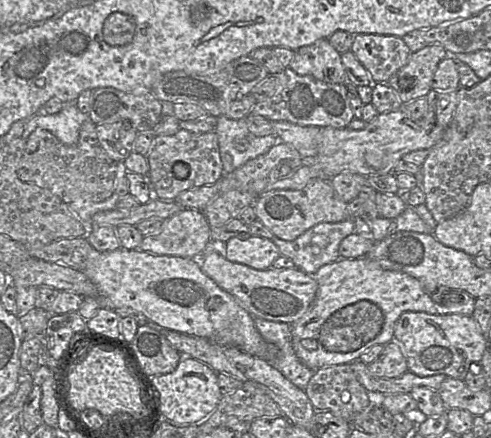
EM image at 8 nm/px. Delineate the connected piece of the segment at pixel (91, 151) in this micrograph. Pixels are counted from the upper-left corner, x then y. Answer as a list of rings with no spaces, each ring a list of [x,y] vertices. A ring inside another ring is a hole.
[[[87,119],[80,128],[78,142],[68,146],[51,132],[34,130],[27,139],[17,168],[19,179],[48,189],[68,205],[75,201],[99,203],[115,193],[116,163],[99,143],[97,125]]]

